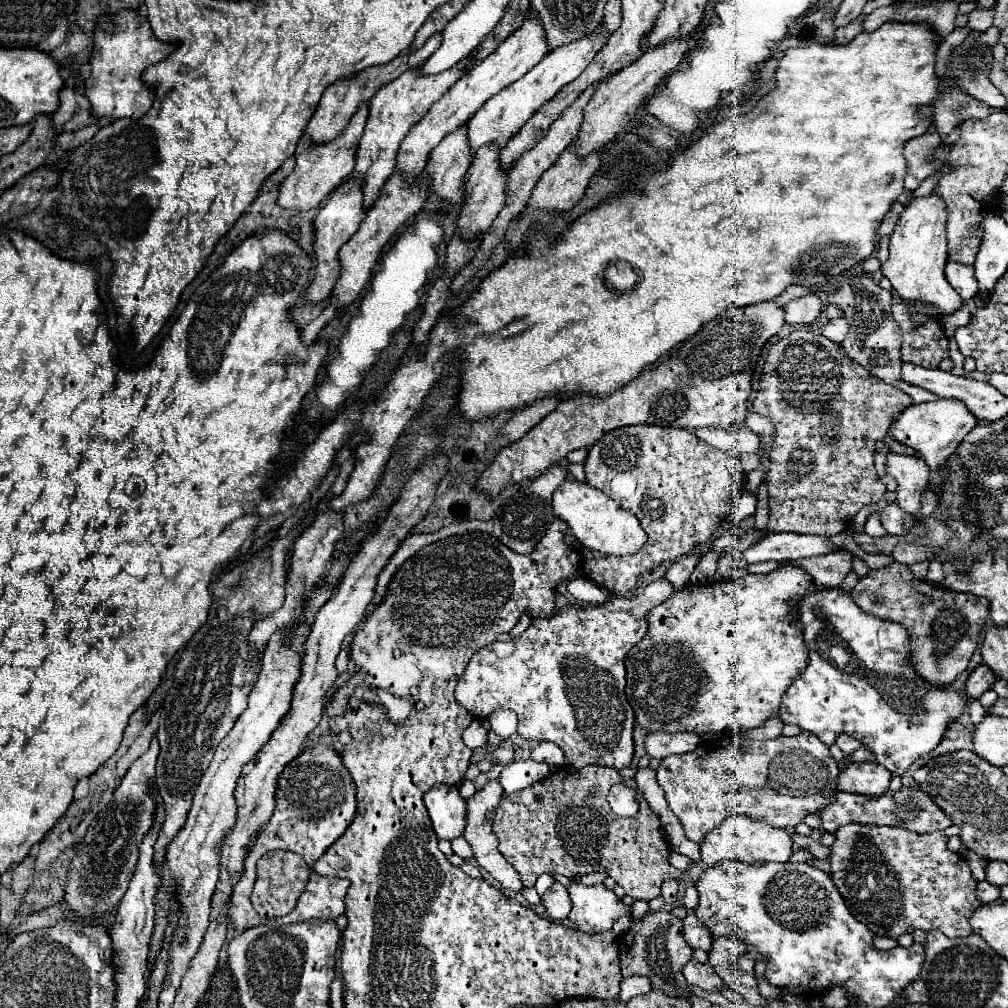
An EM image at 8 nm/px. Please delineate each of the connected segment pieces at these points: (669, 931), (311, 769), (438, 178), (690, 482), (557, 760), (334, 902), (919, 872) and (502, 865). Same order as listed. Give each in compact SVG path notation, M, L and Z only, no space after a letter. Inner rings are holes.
M659 909L649 915L645 915L639 921L633 921L629 933L619 937L619 959L621 959L621 971L623 977L629 975L645 975L651 979L653 989L661 989L669 993L671 997L677 995L691 995L689 983L681 975L681 967L689 961L693 949L683 939L683 923L677 919L671 911Z
M317 745L313 749L303 751L297 759L293 759L285 771L279 777L279 787L275 793L275 811L269 819L269 823L259 831L259 841L253 845L245 859L245 873L241 875L241 881L235 885L229 905L229 921L235 929L247 929L257 927L265 923L261 919L251 901L251 889L255 883L255 863L261 859L267 851L273 849L289 849L293 853L299 853L309 867L315 865L315 861L327 851L331 843L335 843L345 829L351 825L355 813L357 813L357 799L355 799L355 783L349 775L347 767L343 765L341 757L329 749L327 745Z
M461 127L447 135L433 151L423 169L421 183L427 181L429 191L451 205L463 203L463 177L471 165L467 129Z
M627 425L605 433L589 449L585 473L587 483L631 511L649 537L635 555L605 555L585 561L585 577L615 595L631 591L641 573L707 543L721 521L729 517L733 507L731 495L743 489L748 474L743 469L741 455L711 449L693 431L657 425Z
M539 743L531 751L531 759L533 761L543 761L543 763L553 765L553 767L559 767L559 765L563 765L563 751L555 743Z
M311 873L309 887L301 893L293 913L275 921L275 925L289 925L307 919L337 919L345 913L345 893L349 881L339 877L321 877Z
M843 825L835 833L835 843L831 851L821 843L813 841L805 835L793 835L793 843L813 853L815 859L829 859L831 855L831 879L839 893L843 895L845 905L855 911L853 917L867 925L875 935L897 939L903 933L913 933L917 929L931 931L941 929L947 937L967 937L971 935L969 917L981 901L975 897L977 879L971 875L967 861L947 849L947 837L943 831L919 835L907 829L893 829L893 827L871 827L871 825Z
M493 779L493 781L487 781L487 785L485 785L481 791L477 791L477 793L467 801L467 827L465 827L465 831L463 831L463 837L465 837L467 843L471 845L473 857L475 857L475 861L477 861L477 865L479 865L481 869L485 869L501 887L509 887L509 889L513 889L513 891L521 891L521 889L523 889L523 883L519 881L517 871L515 871L511 865L507 865L507 861L505 861L503 855L499 853L499 849L497 849L497 839L495 839L495 833L493 833L493 829L491 829L491 825L493 825L493 815L495 815L495 809L497 809L497 805L499 805L501 797L503 797L503 787L501 787L501 783L499 783L497 779Z

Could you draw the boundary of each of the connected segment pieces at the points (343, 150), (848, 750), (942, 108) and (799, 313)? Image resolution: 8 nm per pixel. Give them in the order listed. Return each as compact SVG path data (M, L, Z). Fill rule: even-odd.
M365 103L353 115L347 129L335 141L325 143L325 145L307 147L301 155L297 155L295 169L283 179L283 183L279 187L277 205L281 205L283 209L295 209L295 211L309 211L313 207L319 207L351 175L351 171L355 167L355 151L357 151L359 139L363 135L367 113L369 113L369 107Z
M841 735L835 743L837 743L837 747L845 753L845 757L851 757L851 753L855 753L855 751L861 747L861 743L855 741L855 739L851 739L849 735Z
M943 87L935 101L935 129L939 135L949 135L967 119L983 119L991 113L985 103L959 93L957 87Z
M805 295L785 305L785 321L789 325L809 325L823 311L823 303L817 295Z

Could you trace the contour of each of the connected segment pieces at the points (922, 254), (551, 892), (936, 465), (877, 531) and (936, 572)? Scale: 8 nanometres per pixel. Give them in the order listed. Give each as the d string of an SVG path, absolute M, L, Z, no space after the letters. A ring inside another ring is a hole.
M937 195L911 199L905 211L901 213L895 233L891 235L889 259L881 263L883 277L891 281L897 297L907 303L915 327L927 323L929 317L941 319L945 315L951 315L963 305L963 299L959 297L959 293L955 293L955 289L951 289L943 273L947 263L945 225L947 225L947 209L943 207L943 201L939 201Z
M553 883L553 887L549 887L541 897L541 903L547 909L551 919L565 919L571 911L569 893L561 883Z
M937 399L931 403L917 403L917 405L909 405L903 413L899 413L899 417L893 419L891 429L887 431L897 443L907 445L911 449L915 449L921 459L927 463L929 467L929 485L931 491L935 491L941 497L941 467L947 461L947 457L951 457L959 443L963 441L963 437L977 425L975 415L959 401L955 399Z
M875 513L875 515L871 515L869 519L867 519L867 523L865 523L865 533L869 535L869 537L873 537L873 539L877 539L877 537L883 537L885 535L885 529L883 529L883 525L881 525L881 521L879 521L879 515Z
M937 559L931 561L931 565L929 565L929 581L927 583L941 585L943 579L945 579L945 575L943 575L943 569L941 569L941 561L937 561Z

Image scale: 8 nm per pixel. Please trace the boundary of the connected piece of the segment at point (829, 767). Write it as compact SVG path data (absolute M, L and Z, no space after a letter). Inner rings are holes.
M799 733L797 737L777 737L773 741L729 737L725 741L721 737L703 741L691 753L665 757L657 769L657 783L663 787L665 799L671 811L677 815L685 837L701 843L705 833L735 813L745 813L753 819L767 821L773 827L797 827L807 815L819 813L834 800L838 775L837 761L832 756L828 759L825 757L825 745L811 733Z

